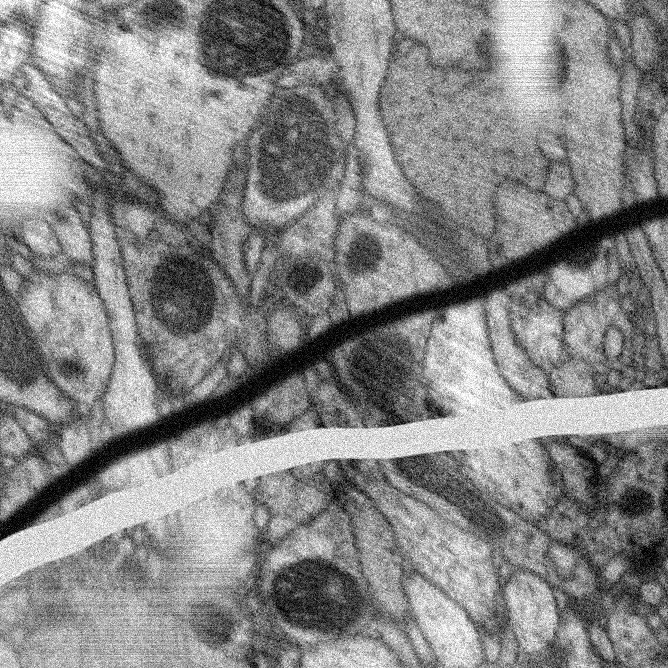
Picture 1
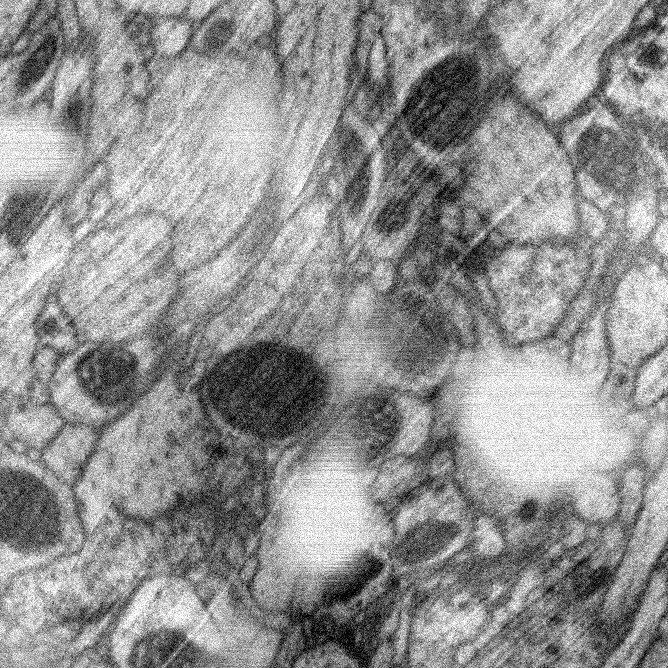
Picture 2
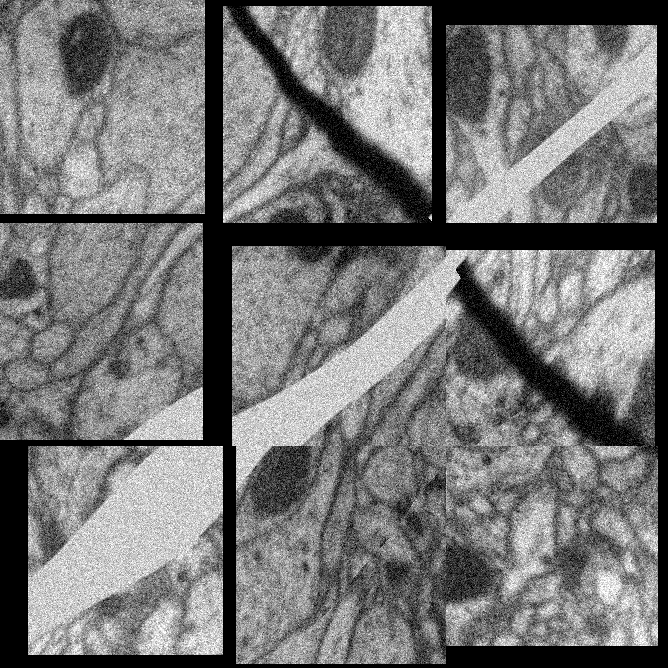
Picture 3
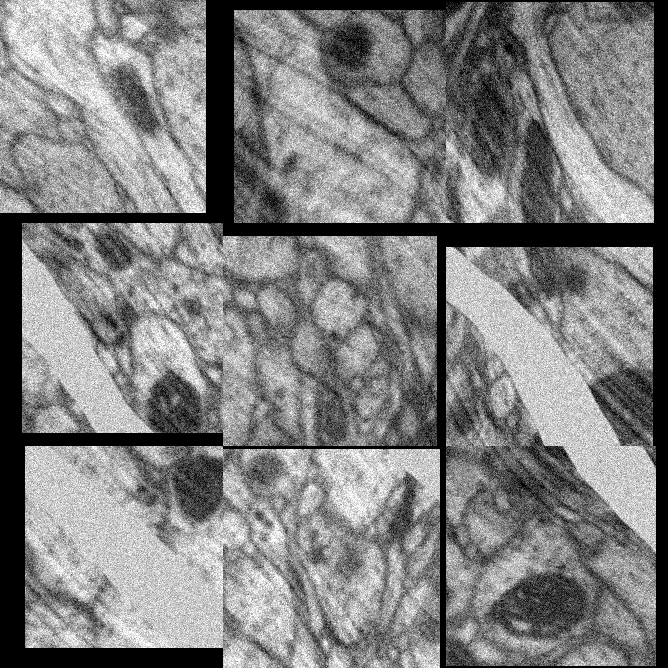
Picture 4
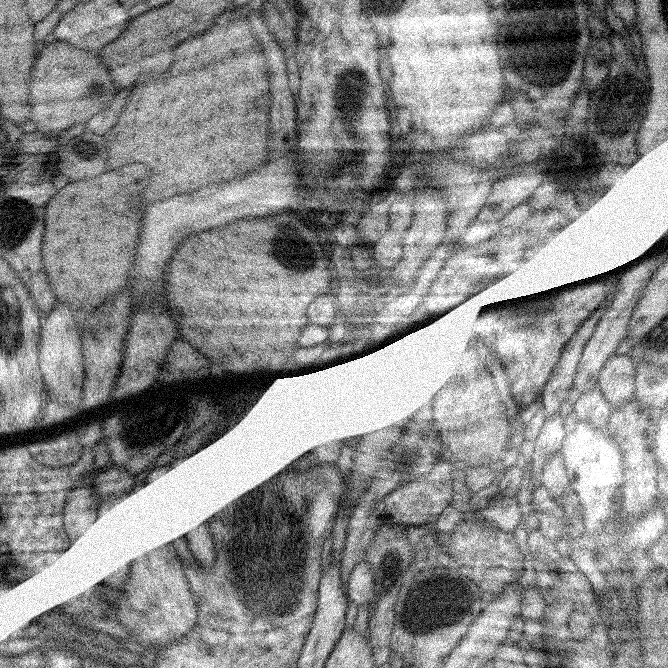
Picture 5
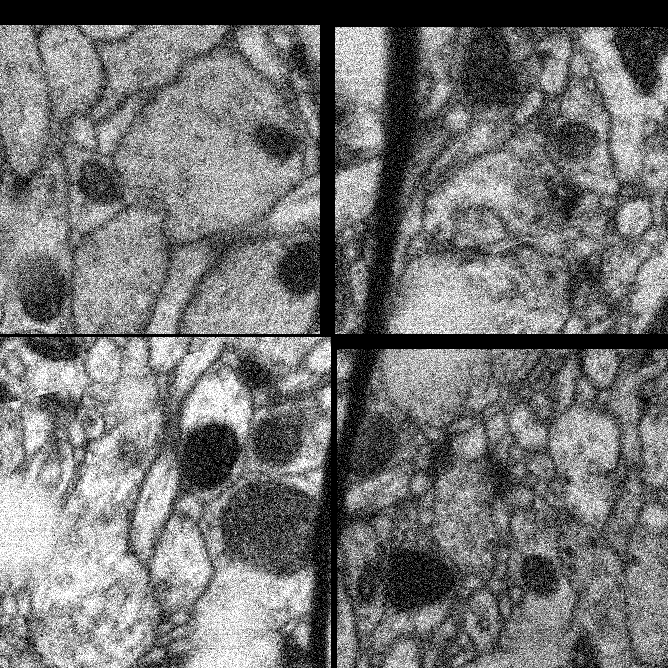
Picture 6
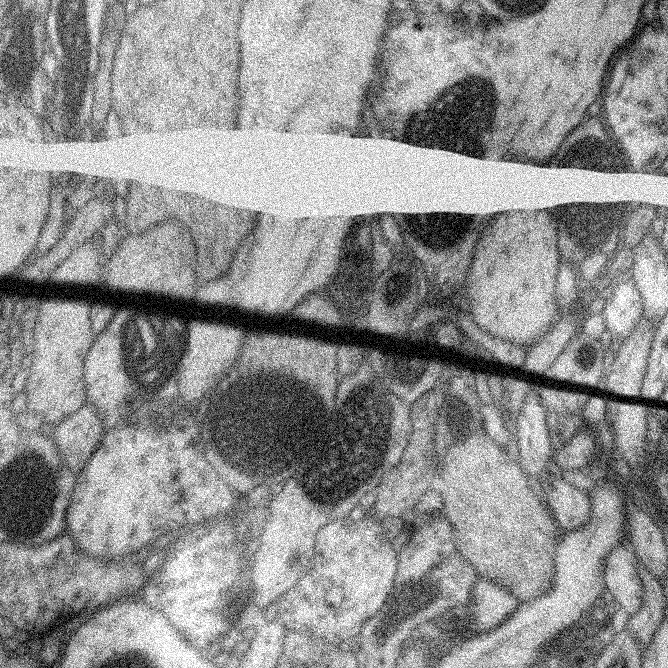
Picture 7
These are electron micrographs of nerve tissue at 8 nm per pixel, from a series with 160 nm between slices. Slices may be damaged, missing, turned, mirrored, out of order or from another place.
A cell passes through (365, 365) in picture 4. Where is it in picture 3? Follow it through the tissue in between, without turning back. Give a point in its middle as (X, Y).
(582, 468)

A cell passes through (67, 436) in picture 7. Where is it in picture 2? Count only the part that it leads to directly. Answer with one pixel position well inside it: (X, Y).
(65, 458)

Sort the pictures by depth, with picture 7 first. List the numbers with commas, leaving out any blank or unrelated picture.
7, 2, 4, 1, 3, 5, 6

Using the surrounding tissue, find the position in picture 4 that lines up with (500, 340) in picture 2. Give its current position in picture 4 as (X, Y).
(372, 637)

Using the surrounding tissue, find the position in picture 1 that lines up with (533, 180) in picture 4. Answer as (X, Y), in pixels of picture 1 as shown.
(323, 194)

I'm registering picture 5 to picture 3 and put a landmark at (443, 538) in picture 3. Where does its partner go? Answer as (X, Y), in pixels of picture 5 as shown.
(419, 564)

